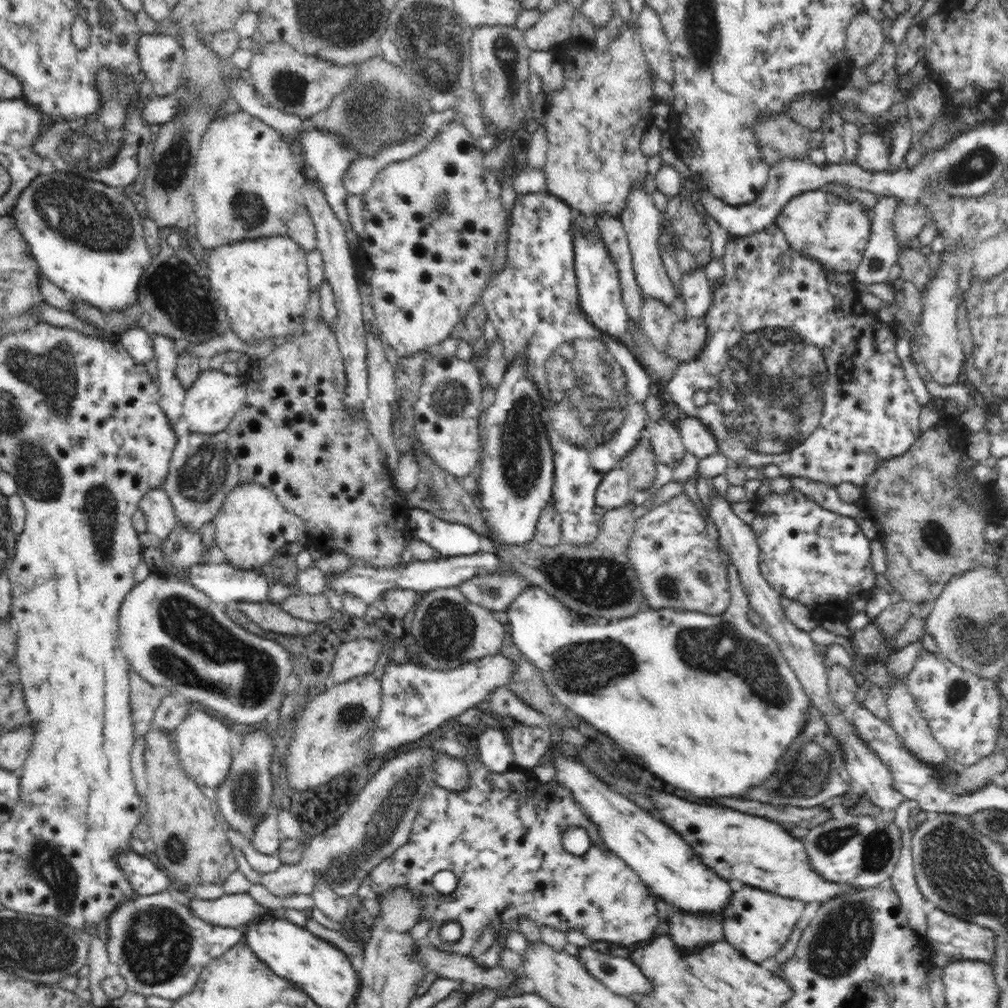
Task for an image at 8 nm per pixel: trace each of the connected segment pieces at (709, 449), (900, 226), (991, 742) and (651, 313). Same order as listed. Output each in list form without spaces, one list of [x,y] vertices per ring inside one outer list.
[[[695,416],[681,420],[677,428],[685,450],[696,458],[704,458],[719,452],[714,435]]]
[[[901,201],[898,204],[894,219],[894,233],[901,247],[915,241],[926,224],[926,216],[925,206],[921,202],[916,205],[906,205]]]
[[[926,649],[905,677],[905,683],[934,738],[961,768],[974,765],[995,751],[1002,728],[1003,705],[997,683],[972,674],[944,654],[931,654]]]
[[[644,296],[641,308],[641,328],[643,334],[650,338],[658,351],[666,353],[671,332],[677,321],[670,307],[659,300]]]

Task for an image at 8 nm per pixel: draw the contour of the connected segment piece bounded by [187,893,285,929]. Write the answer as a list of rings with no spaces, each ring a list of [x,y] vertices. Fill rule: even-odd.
[[[249,893],[224,894],[216,900],[190,899],[187,904],[196,918],[204,922],[225,926],[226,928],[243,928],[254,920],[266,916],[282,917],[285,910],[273,911],[256,903]]]

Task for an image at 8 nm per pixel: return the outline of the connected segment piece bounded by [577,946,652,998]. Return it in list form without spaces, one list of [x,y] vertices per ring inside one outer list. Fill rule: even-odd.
[[[591,947],[578,948],[577,958],[586,970],[616,994],[634,998],[652,990],[652,983],[630,959],[607,955]]]

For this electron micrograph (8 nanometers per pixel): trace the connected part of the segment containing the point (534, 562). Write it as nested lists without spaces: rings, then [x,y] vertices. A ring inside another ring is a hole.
[[[630,501],[629,504],[622,507],[606,510],[599,520],[598,536],[589,545],[576,546],[560,542],[556,546],[546,547],[534,539],[514,546],[500,542],[494,543],[498,550],[496,555],[510,562],[512,568],[524,577],[528,584],[542,588],[547,594],[554,596],[559,602],[562,602],[562,605],[578,615],[600,616],[602,620],[606,618],[630,618],[644,604],[640,582],[627,555],[628,544],[632,538],[636,522],[632,513],[634,508],[635,506]]]

